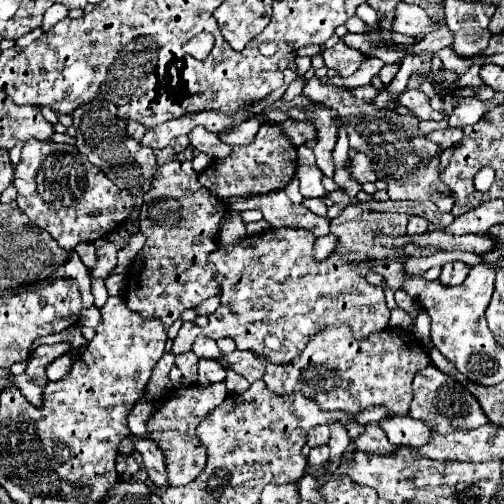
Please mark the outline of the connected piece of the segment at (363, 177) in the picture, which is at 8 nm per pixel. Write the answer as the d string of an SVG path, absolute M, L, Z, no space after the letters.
M354 154L350 162L350 176L356 182L376 182L376 174L372 172L372 164L368 156L364 154Z

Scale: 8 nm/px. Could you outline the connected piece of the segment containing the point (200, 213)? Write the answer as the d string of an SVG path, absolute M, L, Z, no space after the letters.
M174 160L158 166L140 206L138 232L146 236L146 244L132 262L134 272L128 272L128 284L122 294L126 306L146 318L160 318L168 330L184 310L218 294L220 288L212 282L216 268L208 262L208 254L216 250L216 230L226 212L224 200L200 186L192 162Z

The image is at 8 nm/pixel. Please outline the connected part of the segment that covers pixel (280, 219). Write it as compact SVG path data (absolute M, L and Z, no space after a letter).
M274 190L272 194L260 194L260 196L248 196L248 198L230 198L230 208L234 210L260 210L264 214L264 220L272 228L306 228L314 236L326 236L328 232L328 218L316 216L308 208L300 204L292 204L284 190Z

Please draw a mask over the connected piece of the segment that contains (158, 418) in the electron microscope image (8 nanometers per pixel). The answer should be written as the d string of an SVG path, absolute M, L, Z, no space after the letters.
M216 382L214 386L196 386L190 384L186 388L172 388L158 404L158 408L150 414L146 428L148 438L160 444L160 450L166 458L166 470L168 470L168 486L186 486L192 482L206 466L206 450L200 444L200 440L194 434L196 424L224 398L228 396L228 390L224 382Z

